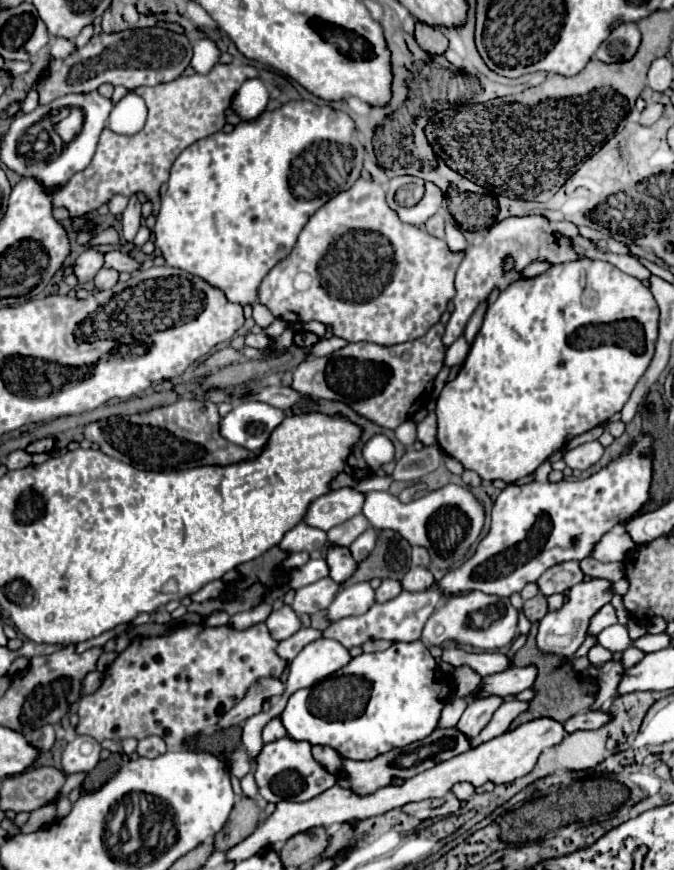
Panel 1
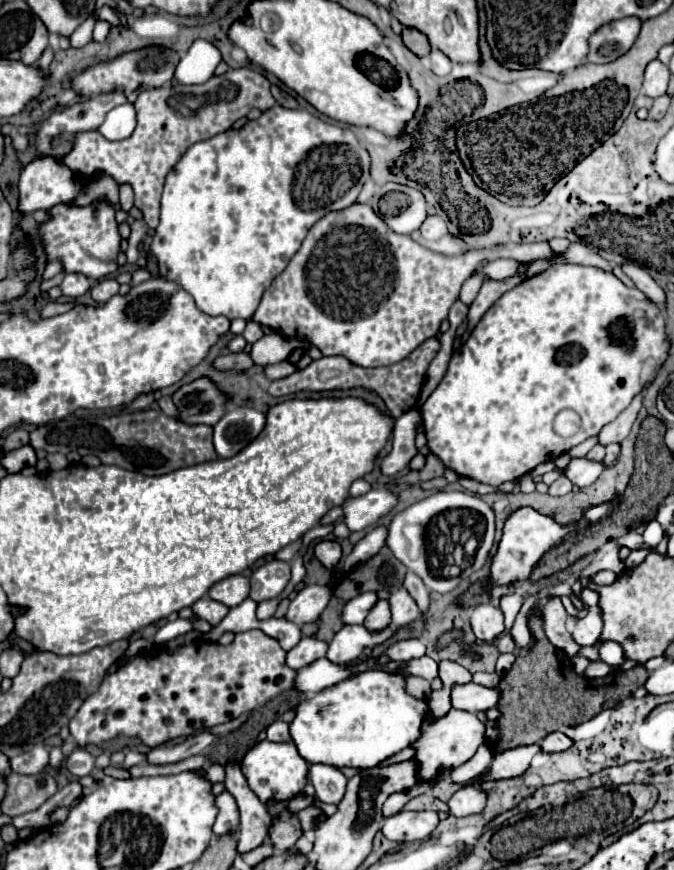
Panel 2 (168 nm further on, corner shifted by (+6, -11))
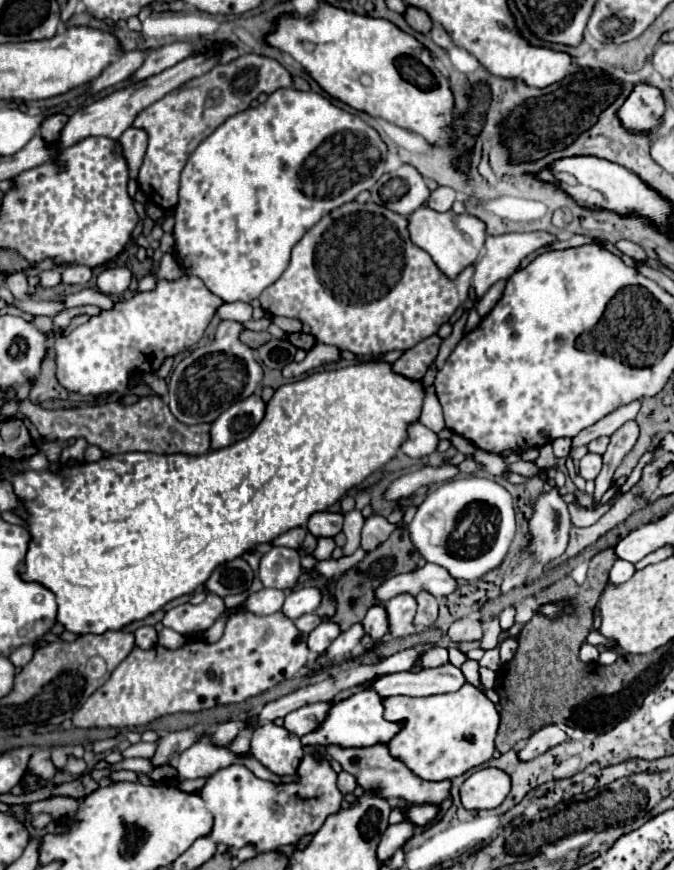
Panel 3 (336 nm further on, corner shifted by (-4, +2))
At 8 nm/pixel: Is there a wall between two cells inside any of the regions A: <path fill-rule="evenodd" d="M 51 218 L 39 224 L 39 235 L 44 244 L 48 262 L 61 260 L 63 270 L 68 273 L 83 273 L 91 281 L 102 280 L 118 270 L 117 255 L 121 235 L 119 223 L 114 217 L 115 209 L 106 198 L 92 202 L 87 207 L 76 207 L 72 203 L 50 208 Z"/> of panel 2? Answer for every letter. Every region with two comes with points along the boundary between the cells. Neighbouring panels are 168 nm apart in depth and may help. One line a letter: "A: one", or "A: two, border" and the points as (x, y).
A: one

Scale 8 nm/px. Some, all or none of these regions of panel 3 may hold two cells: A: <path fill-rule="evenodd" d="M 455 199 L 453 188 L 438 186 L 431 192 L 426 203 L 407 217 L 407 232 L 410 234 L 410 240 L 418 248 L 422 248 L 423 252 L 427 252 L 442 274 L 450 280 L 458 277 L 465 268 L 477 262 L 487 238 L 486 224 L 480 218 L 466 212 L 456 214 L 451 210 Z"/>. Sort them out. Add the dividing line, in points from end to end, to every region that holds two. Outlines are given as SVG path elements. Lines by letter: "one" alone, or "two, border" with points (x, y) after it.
A: two, border (424, 203), (438, 211), (450, 209)

